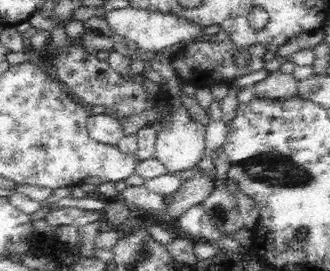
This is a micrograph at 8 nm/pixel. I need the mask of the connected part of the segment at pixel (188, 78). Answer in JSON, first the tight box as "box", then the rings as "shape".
{"box":[170,39,269,89],"shape":[[[228,39],[215,43],[211,43],[210,41],[197,42],[196,44],[189,44],[189,46],[182,48],[170,63],[182,83],[193,85],[196,89],[211,89],[212,86],[217,86],[217,84],[231,86],[233,80],[265,68],[265,54],[269,53],[269,45],[255,44],[248,52],[252,56],[250,66],[245,69],[239,69],[233,63],[236,55],[236,46],[233,42]]]}

